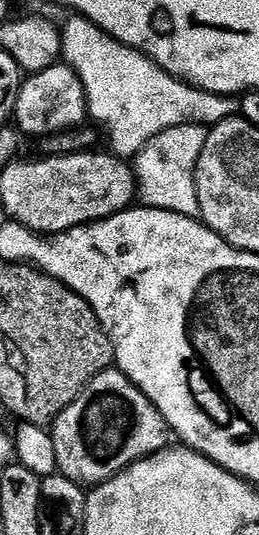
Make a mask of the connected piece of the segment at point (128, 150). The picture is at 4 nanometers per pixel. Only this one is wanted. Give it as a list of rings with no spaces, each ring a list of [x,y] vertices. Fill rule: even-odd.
[[[72,16],[67,26],[63,25],[62,60],[71,66],[85,87],[87,111],[90,120],[103,125],[111,140],[110,152],[120,159],[134,159],[161,131],[169,131],[182,125],[213,126],[239,113],[239,97],[225,93],[210,93],[196,85],[189,85],[166,71],[144,53],[138,53],[127,45],[113,39],[104,29],[97,28],[86,17]]]

